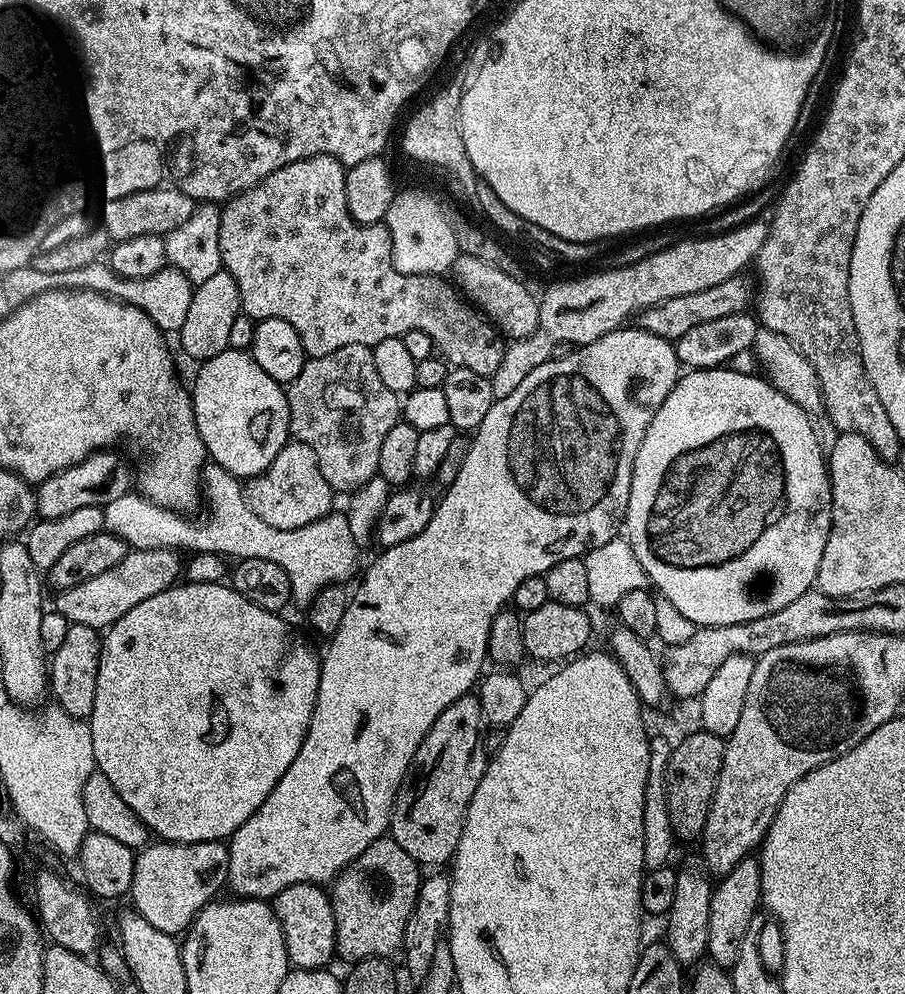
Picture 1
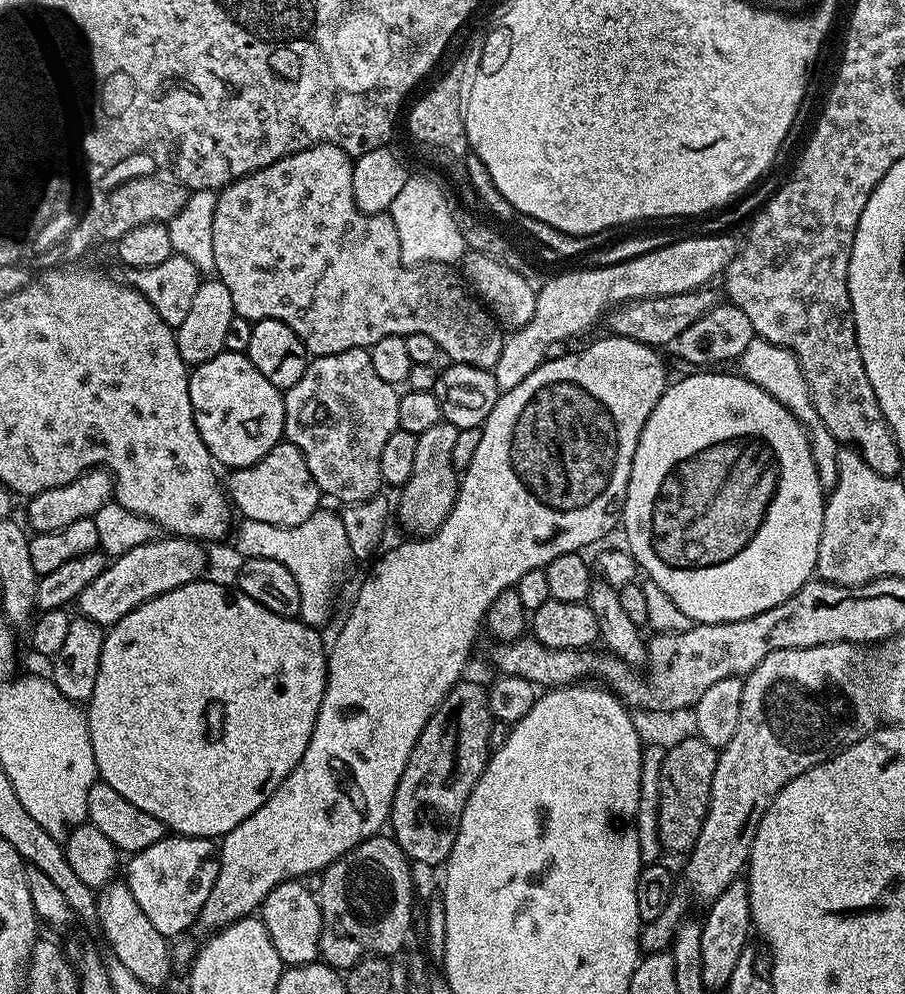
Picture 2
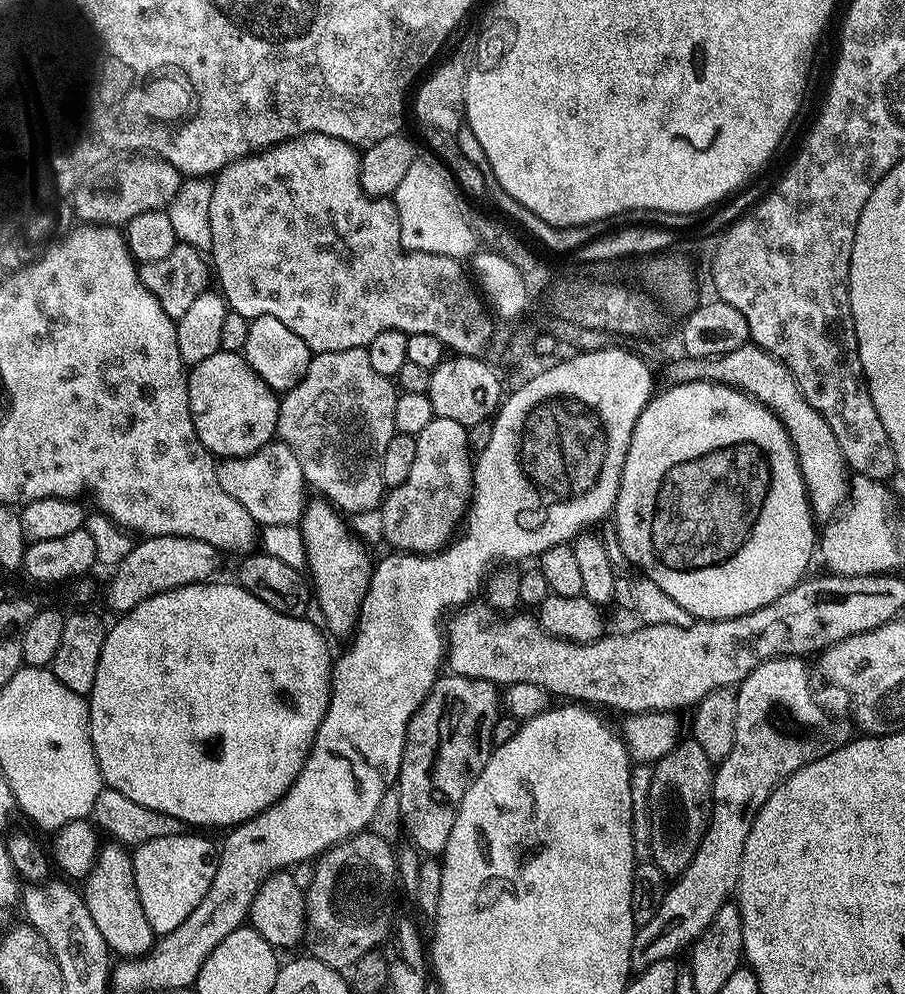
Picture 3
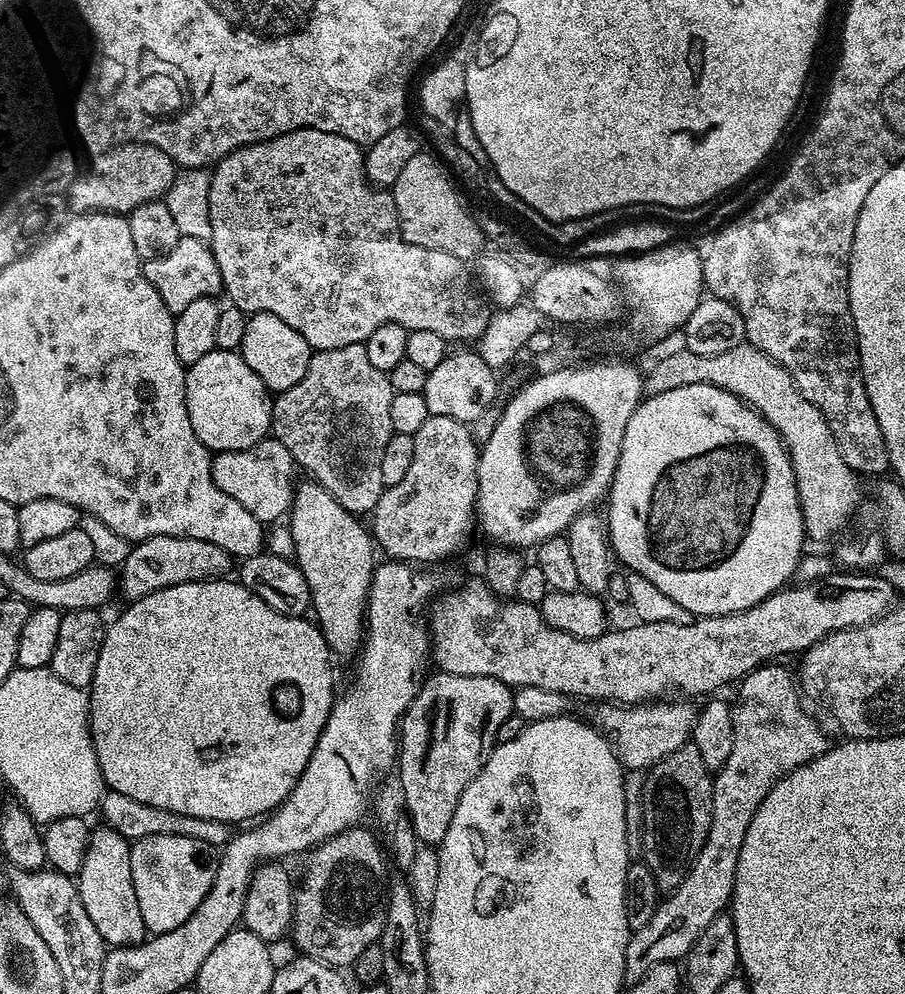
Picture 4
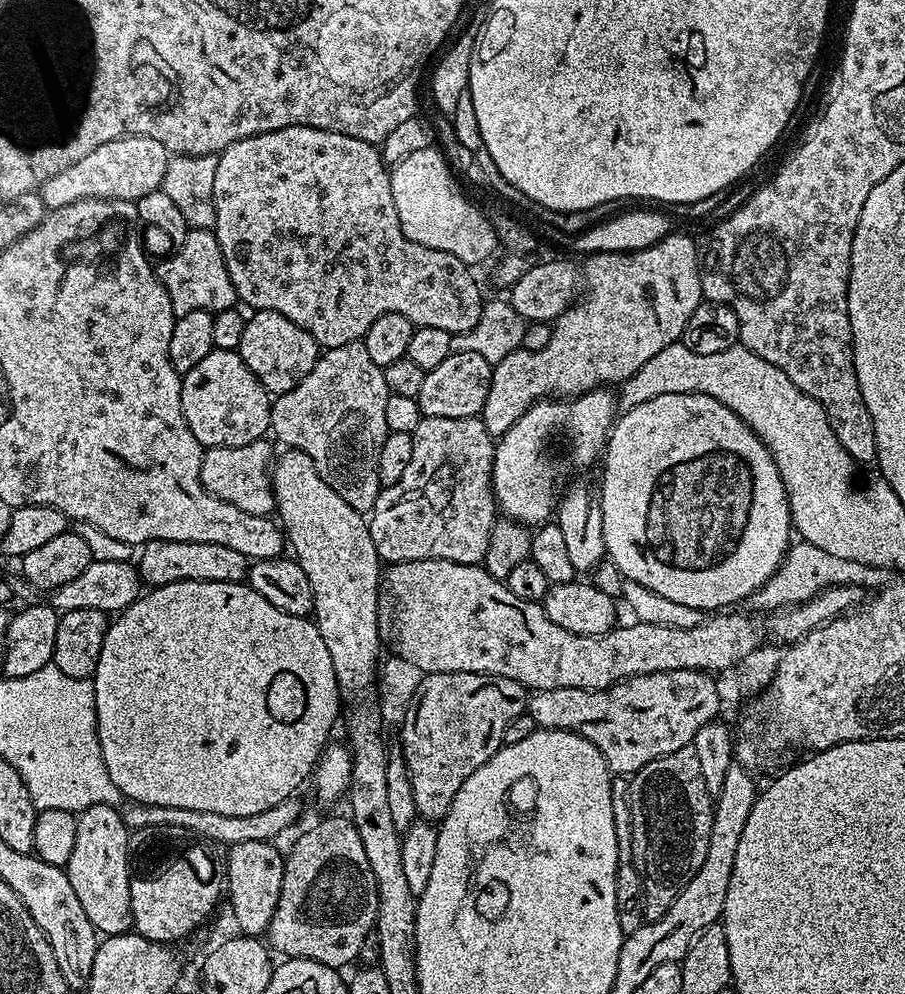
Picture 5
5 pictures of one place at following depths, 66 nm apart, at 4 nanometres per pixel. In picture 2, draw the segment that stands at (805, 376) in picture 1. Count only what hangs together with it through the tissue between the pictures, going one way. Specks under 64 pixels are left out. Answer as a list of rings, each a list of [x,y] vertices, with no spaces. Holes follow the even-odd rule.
[[[753,338],[750,346],[742,350],[738,372],[750,382],[754,382],[754,386],[762,386],[762,390],[766,390],[770,398],[778,398],[778,402],[782,402],[782,406],[786,406],[786,410],[790,410],[790,414],[798,418],[798,422],[808,432],[808,438],[812,441],[812,457],[820,475],[820,482],[825,489],[833,489],[840,473],[840,463],[836,461],[840,448],[830,430],[826,430],[822,418],[818,418],[818,410],[814,410],[814,398],[810,394],[810,386],[802,374],[802,366],[796,355],[789,348],[783,348],[774,342]]]

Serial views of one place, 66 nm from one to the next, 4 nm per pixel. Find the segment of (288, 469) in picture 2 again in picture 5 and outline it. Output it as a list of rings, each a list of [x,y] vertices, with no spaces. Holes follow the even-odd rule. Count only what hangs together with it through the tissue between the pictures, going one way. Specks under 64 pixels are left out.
[[[267,439],[255,440],[246,446],[222,446],[205,451],[202,462],[202,482],[204,489],[214,493],[222,502],[238,506],[246,514],[272,516],[276,510],[276,499],[272,489],[272,465],[274,451]]]

